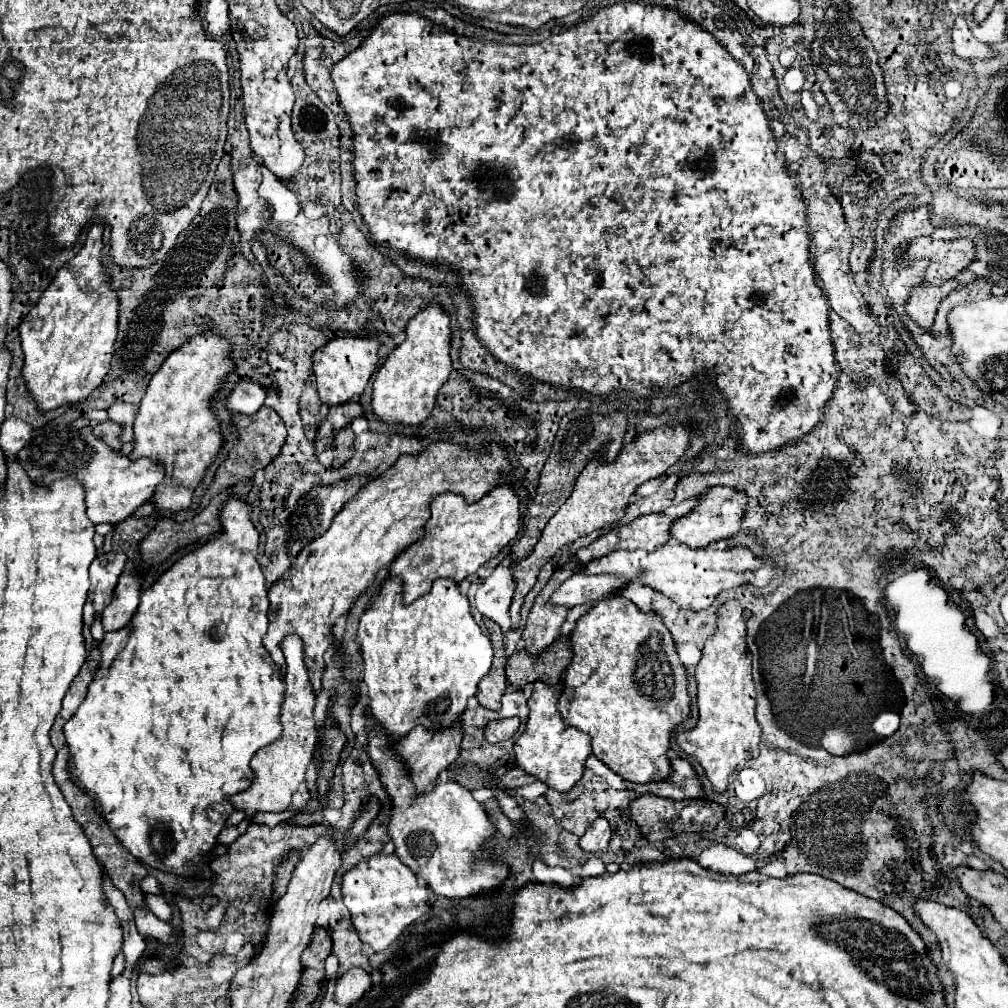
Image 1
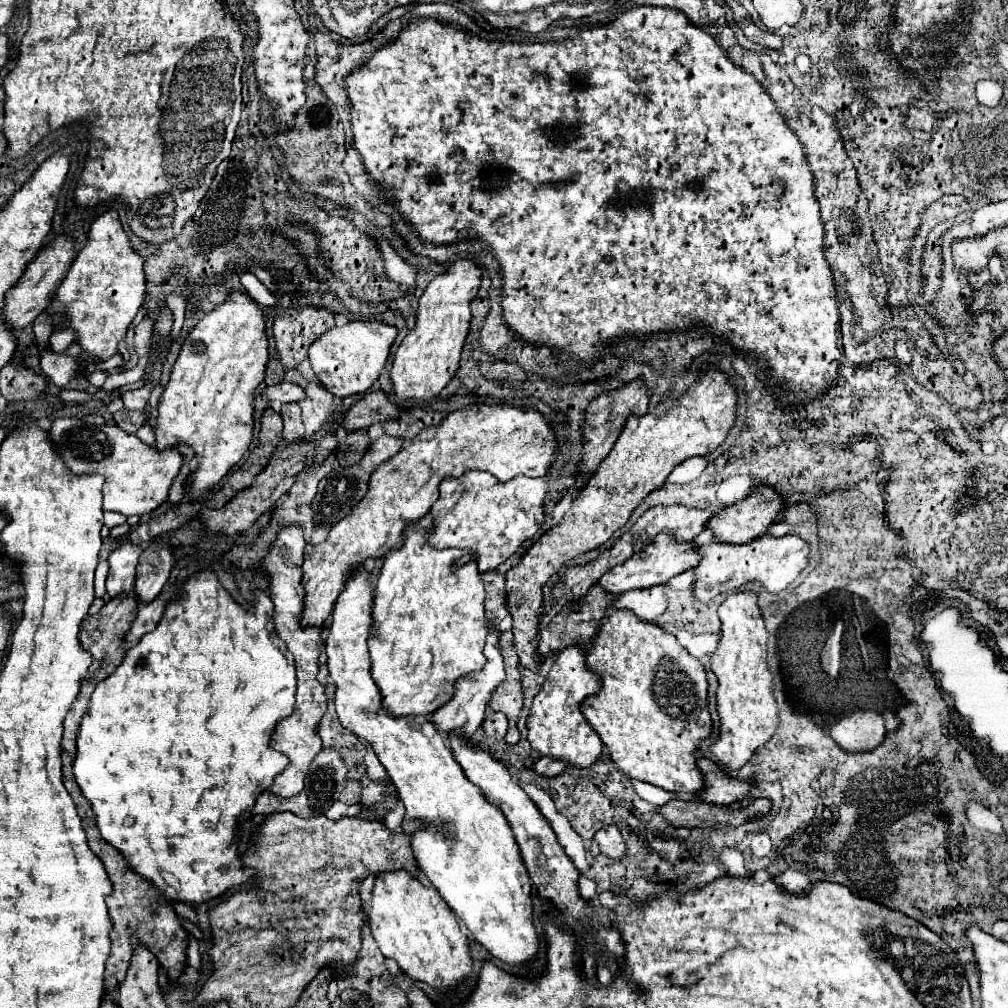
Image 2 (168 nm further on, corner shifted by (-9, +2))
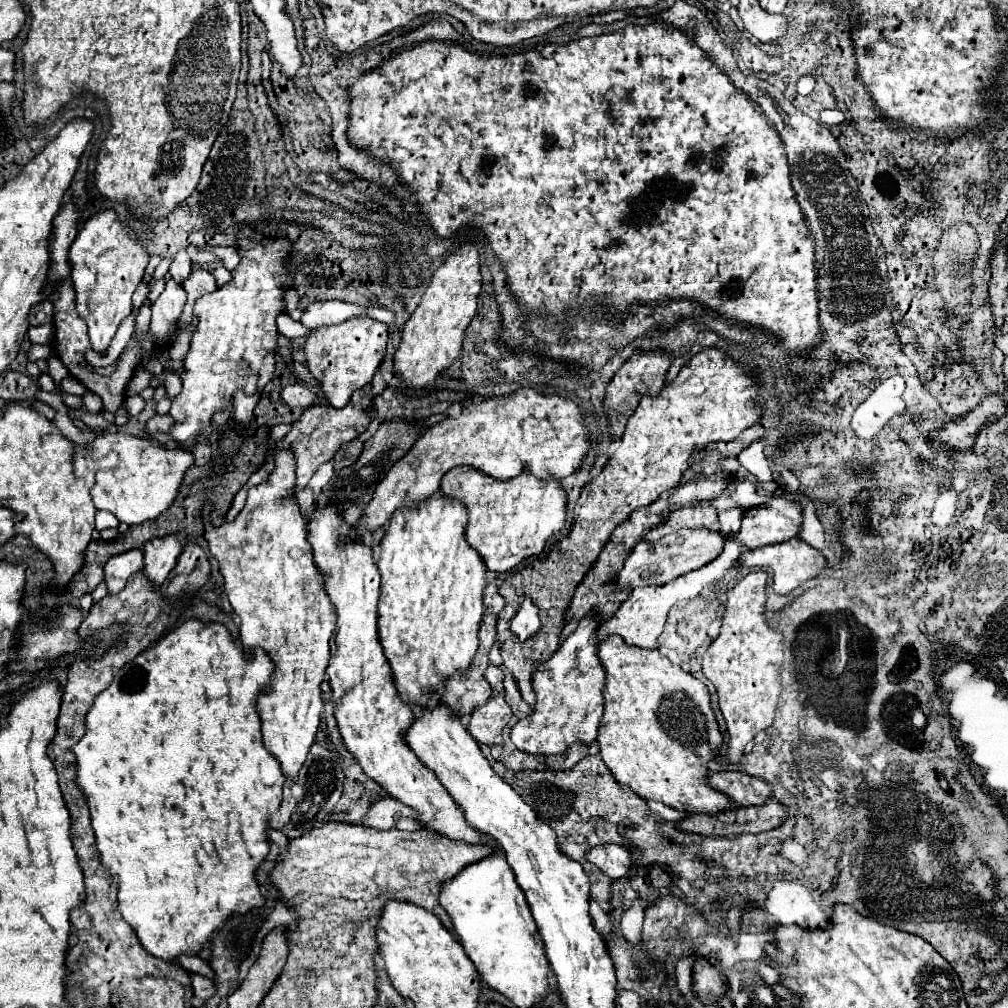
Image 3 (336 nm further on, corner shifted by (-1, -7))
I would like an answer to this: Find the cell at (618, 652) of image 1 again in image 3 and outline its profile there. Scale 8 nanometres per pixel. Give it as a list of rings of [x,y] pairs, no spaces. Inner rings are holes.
[[[609,634],[605,640],[599,642],[599,660],[607,672],[607,680],[603,688],[605,714],[601,718],[597,742],[601,758],[605,766],[613,772],[615,780],[623,786],[629,786],[645,800],[657,800],[687,814],[713,814],[727,810],[731,806],[729,798],[705,784],[703,766],[715,758],[717,748],[723,744],[723,736],[709,706],[707,686],[685,672],[681,664],[673,664],[669,658],[659,654],[657,648],[649,650],[629,646],[617,634]]]

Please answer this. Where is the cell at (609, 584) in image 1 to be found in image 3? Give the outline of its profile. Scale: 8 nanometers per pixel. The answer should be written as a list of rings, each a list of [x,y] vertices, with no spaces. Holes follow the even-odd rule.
[[[679,530],[679,532],[663,536],[661,540],[655,540],[655,542],[641,540],[633,548],[633,552],[627,556],[619,574],[615,576],[615,584],[629,586],[629,588],[667,584],[679,576],[685,576],[685,574],[713,562],[721,554],[723,542],[725,542],[725,536],[721,536],[719,532],[711,532],[711,530]]]

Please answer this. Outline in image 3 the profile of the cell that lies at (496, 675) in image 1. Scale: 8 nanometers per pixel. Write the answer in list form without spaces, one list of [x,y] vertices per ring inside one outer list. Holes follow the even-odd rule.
[[[491,664],[487,668],[485,678],[487,678],[487,682],[491,682],[493,694],[485,706],[479,706],[477,710],[473,710],[471,722],[469,722],[469,732],[479,742],[501,744],[503,742],[501,730],[513,716],[513,712],[505,700],[505,692],[503,692],[503,670],[501,670],[501,666]]]

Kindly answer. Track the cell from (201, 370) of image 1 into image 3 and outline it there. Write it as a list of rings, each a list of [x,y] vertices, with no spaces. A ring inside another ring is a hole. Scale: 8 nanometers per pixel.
[[[243,226],[237,238],[241,264],[233,270],[233,280],[217,292],[199,298],[195,304],[197,328],[183,360],[183,390],[173,398],[169,410],[169,416],[175,420],[169,434],[179,444],[189,444],[203,436],[213,426],[215,412],[229,408],[229,404],[233,408],[231,422],[249,424],[263,386],[273,378],[273,354],[277,346],[275,318],[285,310],[283,286],[293,286],[293,278],[285,268],[291,242],[267,240],[249,230],[249,226]]]

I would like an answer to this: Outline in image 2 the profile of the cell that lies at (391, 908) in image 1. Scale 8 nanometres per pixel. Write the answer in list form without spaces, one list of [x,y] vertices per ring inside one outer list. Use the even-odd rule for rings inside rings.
[[[407,871],[381,873],[375,879],[369,927],[381,953],[397,961],[401,971],[411,979],[433,987],[437,997],[457,989],[473,973],[469,937],[461,933],[457,917],[433,887],[423,885]]]

